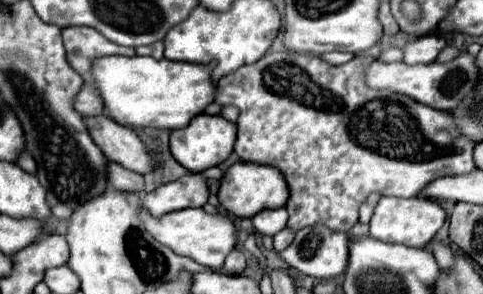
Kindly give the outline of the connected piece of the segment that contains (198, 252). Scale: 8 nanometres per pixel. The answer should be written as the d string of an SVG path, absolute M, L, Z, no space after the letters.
M141 205L139 217L141 217L145 229L149 229L149 235L153 235L159 243L173 249L173 253L191 257L197 263L211 267L211 269L219 269L225 263L225 257L229 255L229 251L237 243L233 223L225 215L221 215L221 213L209 215L201 207L199 209L181 209L177 213L167 213L165 217L149 217L149 213L145 213L145 207Z

